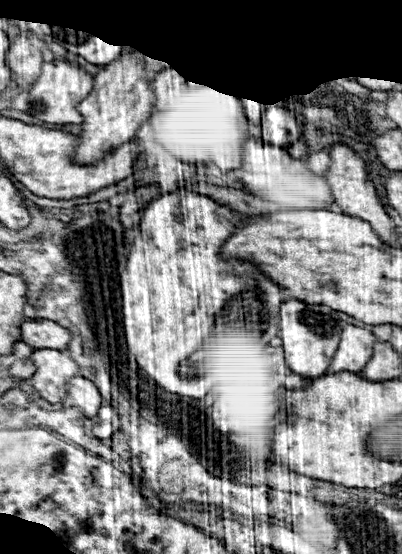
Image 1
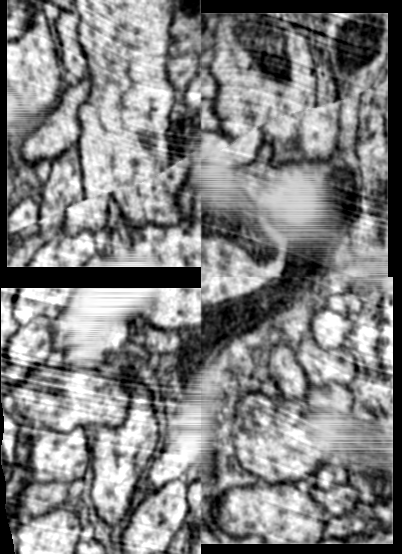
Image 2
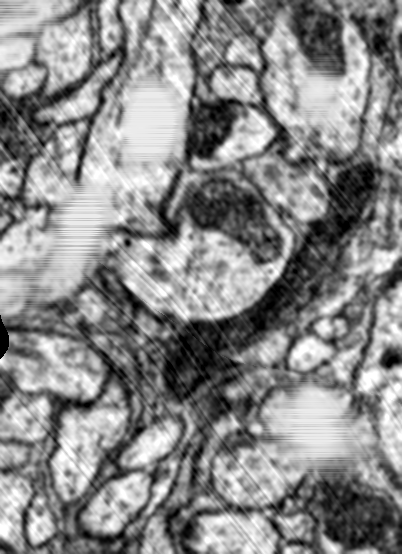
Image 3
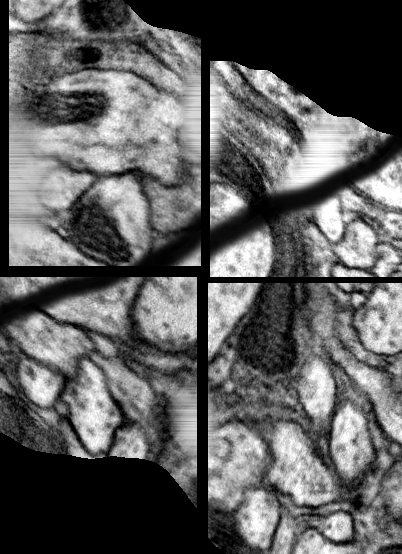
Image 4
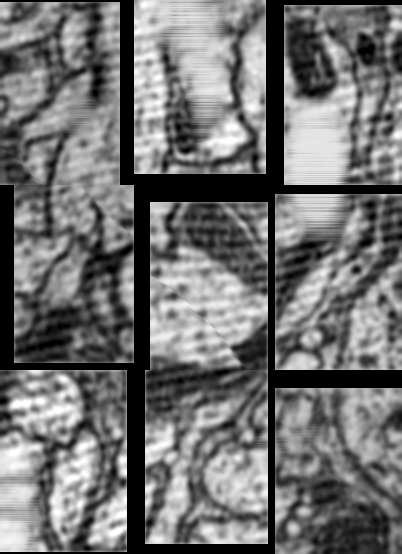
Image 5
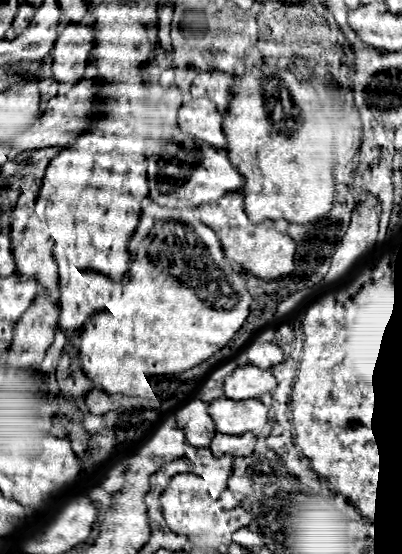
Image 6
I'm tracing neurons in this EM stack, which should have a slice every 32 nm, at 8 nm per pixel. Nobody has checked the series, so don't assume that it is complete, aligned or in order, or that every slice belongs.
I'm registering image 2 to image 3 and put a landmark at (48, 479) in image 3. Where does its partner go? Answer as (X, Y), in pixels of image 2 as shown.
(92, 510)

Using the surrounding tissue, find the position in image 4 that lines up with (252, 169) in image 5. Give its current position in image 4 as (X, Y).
(173, 189)

